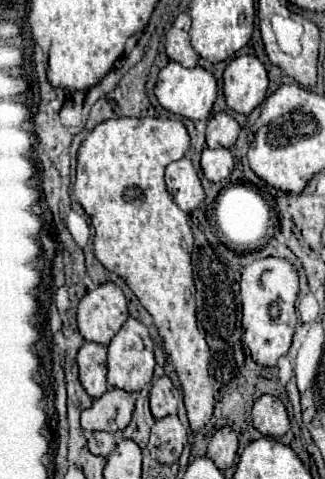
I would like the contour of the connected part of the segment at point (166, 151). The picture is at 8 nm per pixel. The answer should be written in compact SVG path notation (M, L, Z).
M114 118L98 124L78 150L74 196L92 220L94 228L94 254L114 274L126 280L140 304L150 312L154 324L164 340L164 348L170 354L174 370L182 382L184 404L190 420L190 428L198 432L212 418L214 396L208 382L210 350L205 334L197 325L196 288L192 278L192 230L188 226L188 214L182 212L164 184L164 168L184 158L190 148L190 136L180 120L172 118Z

